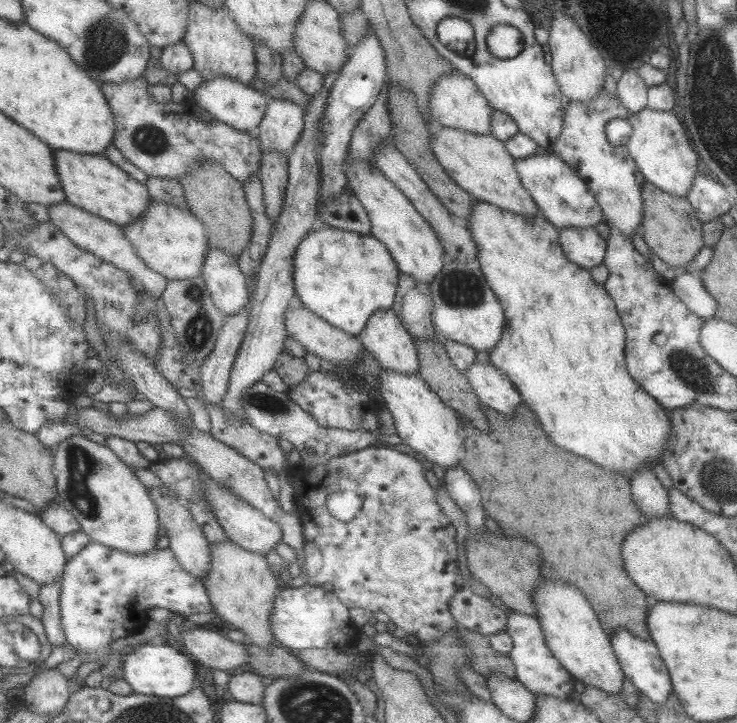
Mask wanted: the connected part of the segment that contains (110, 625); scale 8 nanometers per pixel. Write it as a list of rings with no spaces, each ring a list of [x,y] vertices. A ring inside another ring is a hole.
[[[92,541],[78,556],[74,556],[68,564],[64,578],[62,593],[63,622],[68,633],[70,647],[78,651],[82,660],[90,662],[100,660],[112,652],[112,644],[120,638],[126,638],[148,626],[150,608],[167,608],[185,616],[210,614],[216,610],[206,583],[198,576],[190,574],[172,548],[155,549],[148,554],[132,554],[118,548],[112,548]]]

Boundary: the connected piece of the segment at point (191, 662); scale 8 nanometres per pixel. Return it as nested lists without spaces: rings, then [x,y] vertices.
[[[157,640],[136,647],[136,650],[124,662],[123,670],[136,693],[177,699],[194,690],[196,676],[198,676],[196,662],[198,661],[195,658],[186,654],[182,649],[176,650],[174,646],[169,646],[165,641]]]

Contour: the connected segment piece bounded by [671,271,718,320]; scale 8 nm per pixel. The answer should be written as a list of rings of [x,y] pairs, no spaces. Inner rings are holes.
[[[678,271],[677,276],[671,280],[674,293],[694,314],[703,320],[714,317],[718,301],[708,294],[702,279],[696,278],[692,273]]]

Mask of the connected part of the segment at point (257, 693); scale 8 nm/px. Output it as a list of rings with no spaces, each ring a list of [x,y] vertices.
[[[256,671],[233,673],[229,689],[233,698],[248,704],[264,705],[264,698],[267,696],[265,677]]]

